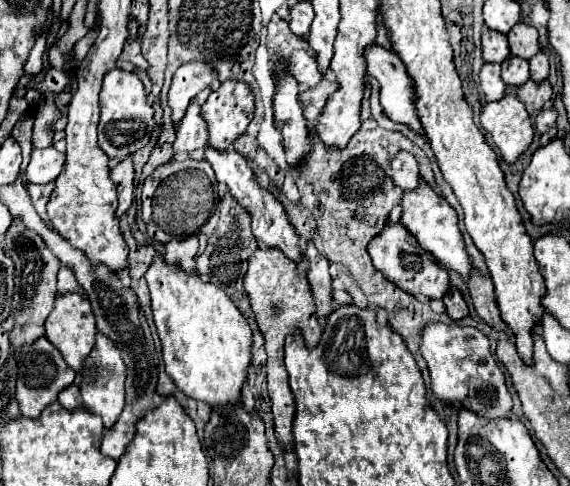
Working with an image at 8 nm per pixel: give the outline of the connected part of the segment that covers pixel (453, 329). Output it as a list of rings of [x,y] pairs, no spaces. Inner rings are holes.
[[[429,322],[423,330],[421,354],[431,372],[431,392],[441,402],[453,406],[455,410],[473,410],[473,414],[481,418],[509,418],[513,398],[505,386],[505,374],[491,354],[491,342],[481,330],[457,324]]]

